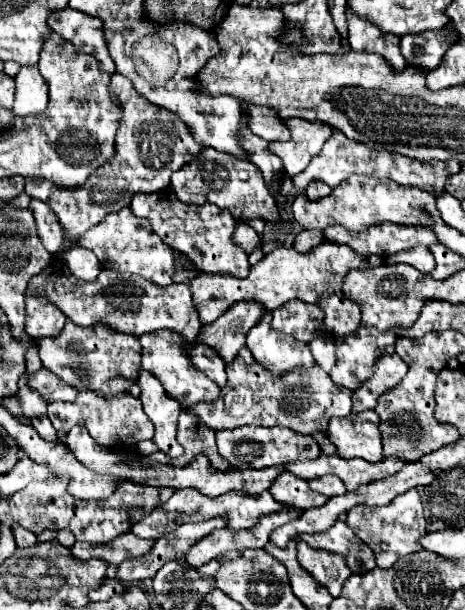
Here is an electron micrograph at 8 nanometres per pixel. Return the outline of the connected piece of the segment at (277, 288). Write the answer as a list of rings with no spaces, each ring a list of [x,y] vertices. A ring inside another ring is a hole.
[[[326,241],[326,243],[318,243],[306,253],[278,247],[272,253],[268,253],[260,263],[252,265],[248,279],[232,279],[228,275],[200,273],[192,283],[188,283],[188,287],[192,291],[192,299],[202,323],[210,323],[218,319],[228,307],[232,307],[238,301],[256,301],[264,309],[274,311],[290,299],[300,299],[300,301],[318,305],[326,315],[324,317],[326,331],[334,337],[340,337],[340,335],[358,331],[360,327],[360,311],[356,311],[356,303],[348,303],[348,299],[340,295],[340,283],[344,275],[350,269],[376,267],[382,263],[384,259],[378,255],[358,255],[350,247]]]

